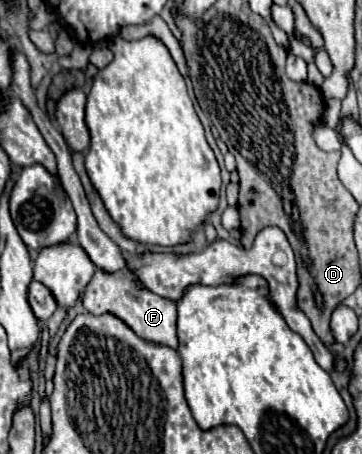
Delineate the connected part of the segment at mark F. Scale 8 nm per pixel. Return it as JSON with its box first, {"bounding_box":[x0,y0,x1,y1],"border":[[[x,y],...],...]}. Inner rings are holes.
{"bounding_box":[83,269,177,349],"border":[[[97,269],[93,279],[89,281],[89,285],[85,287],[83,307],[93,315],[101,315],[101,313],[117,315],[139,337],[143,337],[147,341],[169,345],[173,349],[177,347],[177,307],[175,307],[175,301],[169,301],[165,297],[157,297],[153,291],[145,289],[145,285],[129,269],[119,269],[117,273],[107,273],[107,271]]]}

